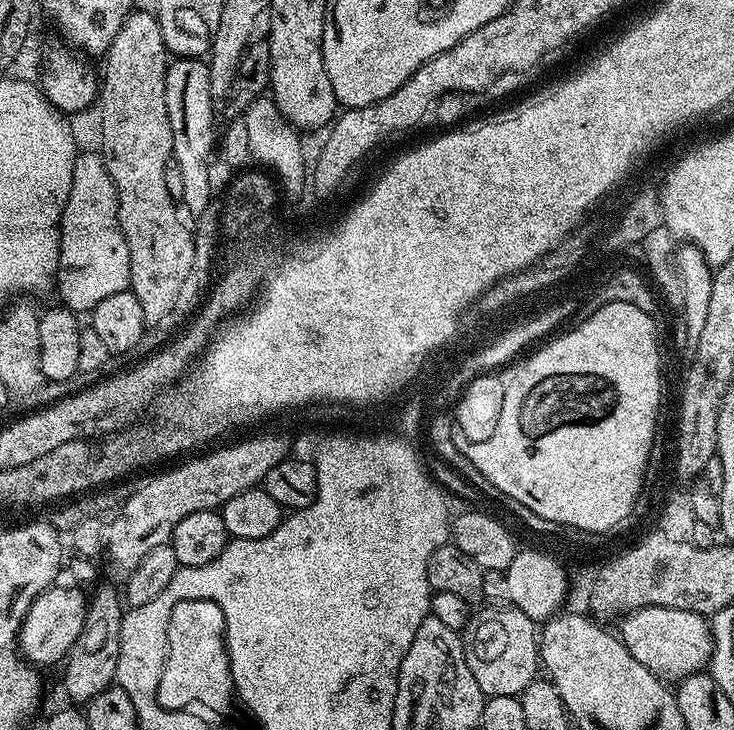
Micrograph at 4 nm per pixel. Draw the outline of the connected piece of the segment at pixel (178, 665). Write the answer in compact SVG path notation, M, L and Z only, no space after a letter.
M184 599L175 604L170 612L170 622L167 623L167 660L164 663L162 676L158 684L157 700L162 707L166 709L187 709L193 706L199 706L206 710L222 712L224 714L228 714L231 711L232 700L234 704L235 684L233 682L232 669L229 666L224 630L225 616L222 614L221 608L213 600Z

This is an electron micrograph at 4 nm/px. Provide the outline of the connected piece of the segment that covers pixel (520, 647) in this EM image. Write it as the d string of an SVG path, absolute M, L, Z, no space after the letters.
M505 606L505 608L488 608L471 617L462 629L466 666L474 674L474 682L485 697L515 696L519 697L532 680L537 679L540 664L537 625L522 610Z

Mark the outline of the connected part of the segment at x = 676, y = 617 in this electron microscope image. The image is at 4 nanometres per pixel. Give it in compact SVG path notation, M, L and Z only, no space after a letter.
M653 606L629 612L620 622L618 636L623 640L626 650L630 650L630 654L634 654L634 658L638 658L646 670L661 680L679 682L686 676L705 671L704 663L712 656L712 632L708 629L709 621L705 617L690 610Z

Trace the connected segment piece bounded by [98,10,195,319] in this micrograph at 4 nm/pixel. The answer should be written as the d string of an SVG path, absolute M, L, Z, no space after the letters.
M132 11L126 18L126 22L122 22L122 30L118 30L118 34L114 34L114 42L110 42L108 51L102 60L104 72L102 68L102 79L98 84L98 109L100 108L100 145L98 145L98 148L106 162L106 170L114 182L114 190L118 198L118 222L122 234L126 238L126 250L130 250L130 274L132 275L130 290L138 298L138 302L142 306L142 314L147 313L148 316L156 319L157 316L164 315L165 309L172 304L177 288L181 281L185 279L185 275L189 273L190 262L193 261L195 254L195 242L189 225L187 228L180 221L180 216L176 213L177 201L170 194L170 190L166 190L165 183L166 166L168 162L173 160L172 147L174 146L174 134L170 134L170 114L166 114L166 74L170 63L170 53L166 42L162 42L162 30L158 26L155 15L151 11L140 11Z

